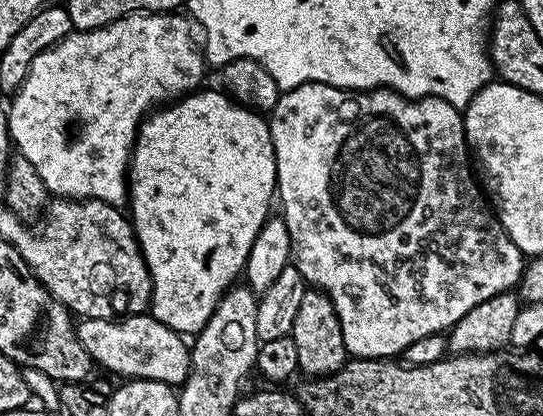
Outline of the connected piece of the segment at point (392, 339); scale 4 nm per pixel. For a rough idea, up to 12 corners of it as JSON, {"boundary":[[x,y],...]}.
{"boundary":[[307,81],[267,122],[353,358],[515,290],[446,99]]}

